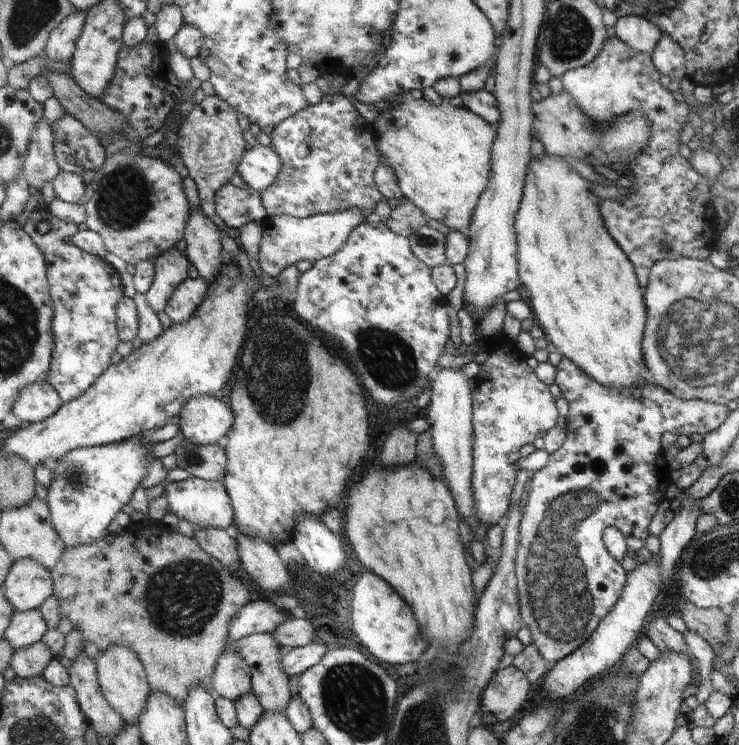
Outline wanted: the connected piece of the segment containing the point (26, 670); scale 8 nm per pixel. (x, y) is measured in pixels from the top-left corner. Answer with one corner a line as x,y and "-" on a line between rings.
39,641
27,648
16,650
10,665
16,675
25,677
27,680
43,675
47,665
53,659
53,654
51,654
47,644

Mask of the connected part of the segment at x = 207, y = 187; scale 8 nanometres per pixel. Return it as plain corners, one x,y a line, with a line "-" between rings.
217,93
207,95
190,112
190,115
181,123
178,134
173,140
178,145
178,150
189,170
189,177
196,184
200,208
219,226
228,224
216,211
215,195
217,191
231,182
231,178
238,172
239,163
243,160
245,146
244,132
241,131
237,111

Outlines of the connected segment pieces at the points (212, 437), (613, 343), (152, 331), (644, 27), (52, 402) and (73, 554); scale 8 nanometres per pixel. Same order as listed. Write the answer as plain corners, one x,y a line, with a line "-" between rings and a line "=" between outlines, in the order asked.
199,395
189,399
183,405
178,417
179,430
192,442
192,446
226,443
226,436
233,426
233,412
223,395
=
543,153
526,164
522,200
514,214
517,237
517,271
520,284
529,292
534,322
544,337
580,371
606,387
630,389
637,383
654,384
643,364
640,342
646,310
642,290
625,253
603,226
598,198
590,193
590,183
557,155
=
127,278
125,282
126,296
130,296
137,305
140,318
140,329
138,336
143,343
148,343
158,339
163,334
163,326
161,326
161,320
157,316
157,311
153,310
153,307
147,300
146,293
140,293
131,282
131,278
=
635,14
616,17
613,32
625,41
629,48
648,55
661,33
649,19
=
48,381
28,384
19,393
12,413
21,420
38,423
60,411
64,400
=
149,517
142,521
133,521
121,535
108,534
99,540
89,544
82,544
73,548
66,548
65,554
59,559
57,566
52,570
54,580
54,595
59,599
61,616
67,617
73,627
77,627
83,640
94,642
99,651
104,651
115,643
129,645
135,652
138,652
140,659
146,668
150,687
153,691
169,693
175,700
178,700
182,707
191,688
195,685
203,685
211,692
214,690
214,672
220,654
229,646
230,624
234,616
251,602
251,590
245,585
245,578
241,572
233,572
227,565
218,558
211,556
200,544
183,531
167,527
164,523
155,521

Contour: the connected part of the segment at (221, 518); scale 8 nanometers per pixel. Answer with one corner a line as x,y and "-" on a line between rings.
189,477
165,486
165,494
170,502
170,512
179,519
188,520
193,526
209,525
232,530
236,518
231,495
220,480
208,481
199,477

